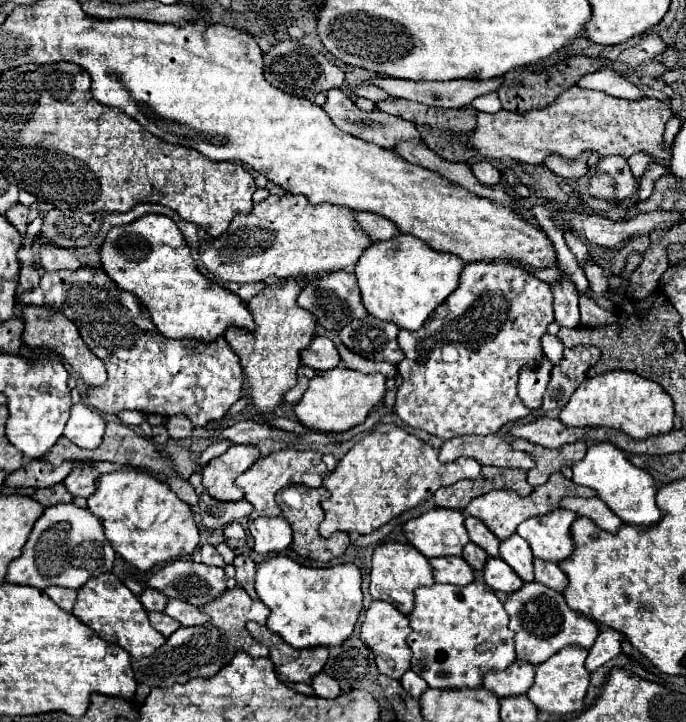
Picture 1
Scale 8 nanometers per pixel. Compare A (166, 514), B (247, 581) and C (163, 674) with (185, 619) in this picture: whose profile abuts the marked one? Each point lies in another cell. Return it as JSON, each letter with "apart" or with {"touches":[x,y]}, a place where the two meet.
{"A":"apart","B":"apart","C":{"touches":[205,613]}}

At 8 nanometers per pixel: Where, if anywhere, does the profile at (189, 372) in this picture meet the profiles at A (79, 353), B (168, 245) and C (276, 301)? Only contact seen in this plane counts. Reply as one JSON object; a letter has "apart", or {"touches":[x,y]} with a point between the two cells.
{"A":{"touches":[80,336]},"B":{"touches":[150,315]},"C":{"touches":[237,357]}}

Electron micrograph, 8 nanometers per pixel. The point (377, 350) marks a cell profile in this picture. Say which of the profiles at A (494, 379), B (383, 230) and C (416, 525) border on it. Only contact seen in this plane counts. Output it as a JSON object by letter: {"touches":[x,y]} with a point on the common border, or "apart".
{"A":{"touches":[400,348]},"B":"apart","C":"apart"}

